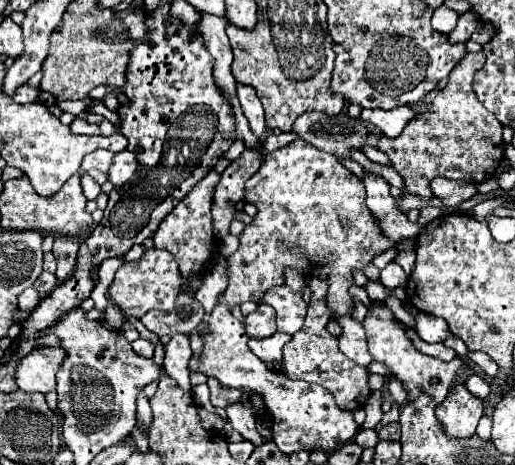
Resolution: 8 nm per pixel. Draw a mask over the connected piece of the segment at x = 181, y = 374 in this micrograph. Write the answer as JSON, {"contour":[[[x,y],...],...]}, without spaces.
{"contour":[[[175,335],[165,343],[165,359],[163,359],[163,369],[167,371],[169,377],[177,379],[179,387],[183,391],[191,391],[189,385],[189,369],[187,363],[191,359],[193,351],[189,347],[189,337],[187,335]]]}

